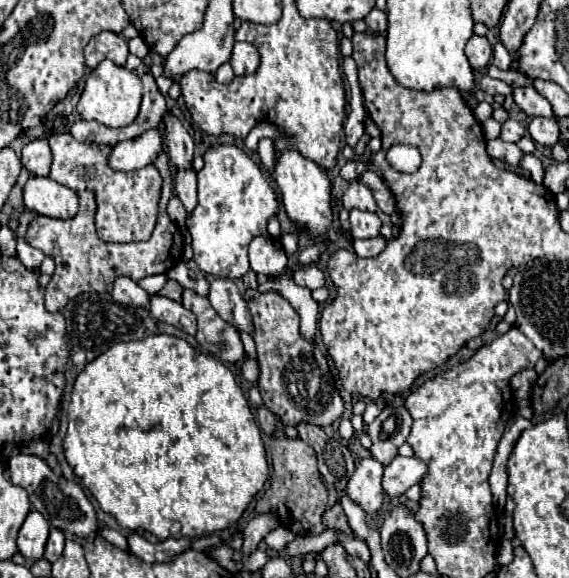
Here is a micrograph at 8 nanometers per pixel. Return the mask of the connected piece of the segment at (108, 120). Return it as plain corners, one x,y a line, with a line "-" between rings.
105,59
87,77
85,89
77,103
77,111
87,121
97,121
105,127
125,127
135,121
139,113
141,97
143,97
141,79
133,71
127,71
125,67
119,67
113,61

